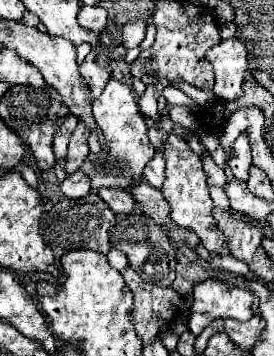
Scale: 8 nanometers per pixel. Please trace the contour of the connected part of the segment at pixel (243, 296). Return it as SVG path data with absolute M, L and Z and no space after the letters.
M205 279L193 287L193 305L189 313L189 331L199 335L213 319L237 319L247 321L253 317L251 311L253 293L221 283L219 279Z

